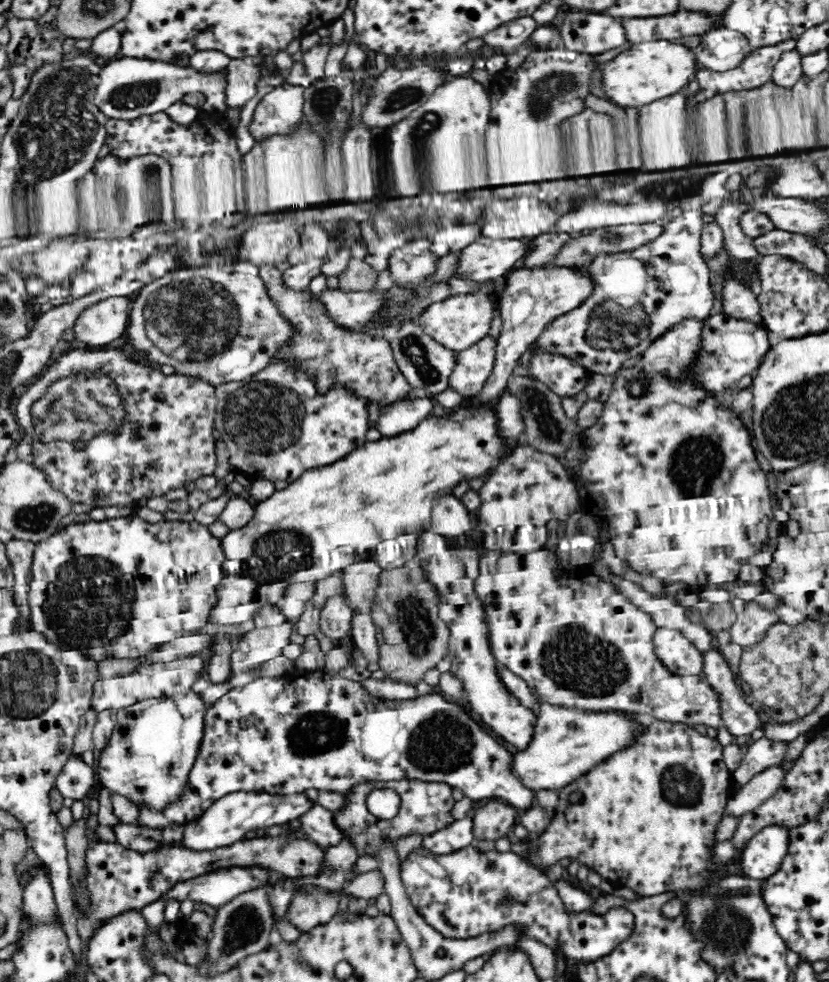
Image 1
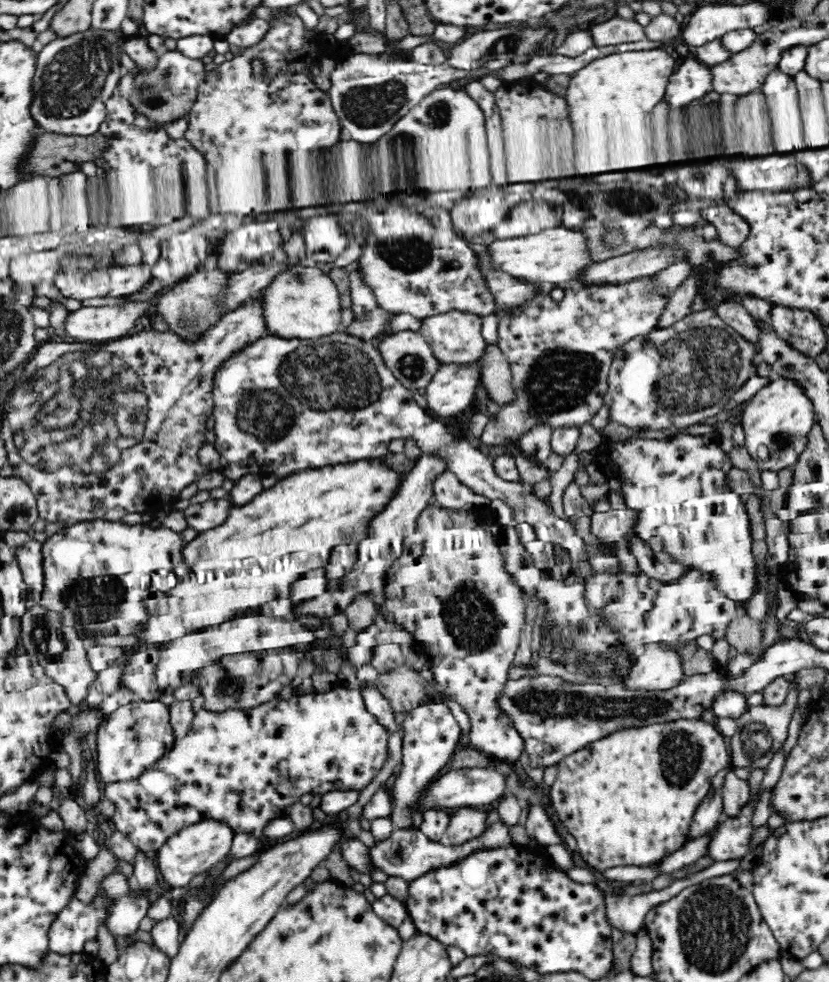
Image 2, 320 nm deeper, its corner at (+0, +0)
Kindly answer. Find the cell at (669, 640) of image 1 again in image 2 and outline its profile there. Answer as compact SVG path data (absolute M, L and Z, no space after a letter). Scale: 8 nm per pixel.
M652 642L639 651L640 656L632 666L630 678L624 685L638 690L670 690L686 677L679 650L670 642Z

